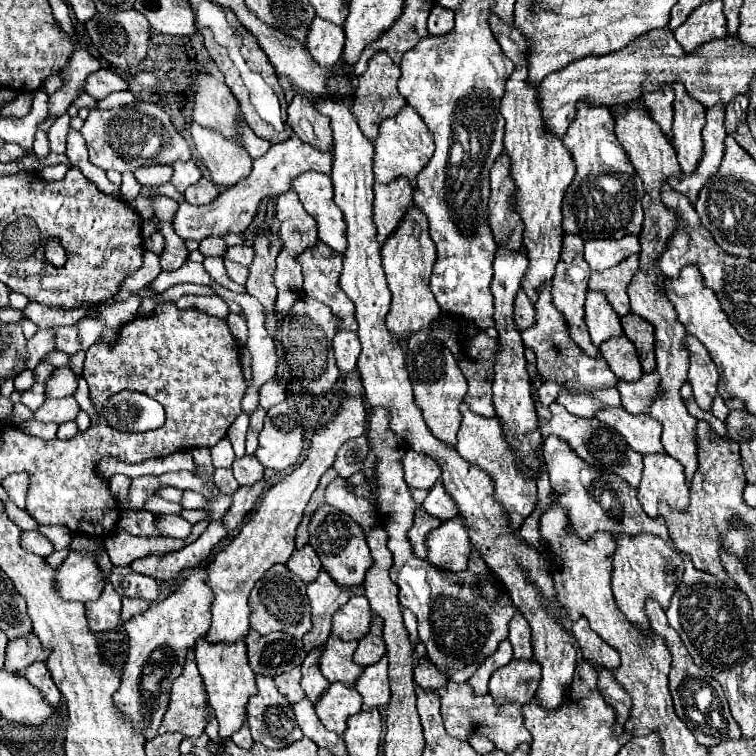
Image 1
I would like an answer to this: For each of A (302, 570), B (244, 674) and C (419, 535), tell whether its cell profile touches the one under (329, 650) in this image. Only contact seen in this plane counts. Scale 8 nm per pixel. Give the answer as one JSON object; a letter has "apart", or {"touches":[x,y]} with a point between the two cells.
{"A":"apart","B":"apart","C":"apart"}

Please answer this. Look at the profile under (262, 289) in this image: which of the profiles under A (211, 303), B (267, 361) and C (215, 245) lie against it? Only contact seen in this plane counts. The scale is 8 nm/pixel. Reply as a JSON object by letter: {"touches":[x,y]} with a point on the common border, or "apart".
{"A":"apart","B":{"touches":[263,315]},"C":"apart"}

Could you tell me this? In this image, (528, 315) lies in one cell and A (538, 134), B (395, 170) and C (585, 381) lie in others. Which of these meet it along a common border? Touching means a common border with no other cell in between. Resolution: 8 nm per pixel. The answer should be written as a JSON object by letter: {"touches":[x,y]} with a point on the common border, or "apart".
{"A":{"touches":[527,296]},"B":"apart","C":{"touches":[534,319]}}

